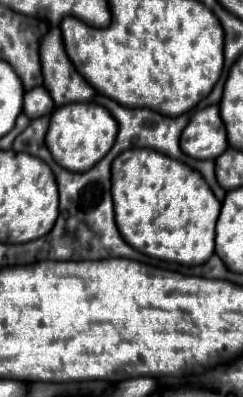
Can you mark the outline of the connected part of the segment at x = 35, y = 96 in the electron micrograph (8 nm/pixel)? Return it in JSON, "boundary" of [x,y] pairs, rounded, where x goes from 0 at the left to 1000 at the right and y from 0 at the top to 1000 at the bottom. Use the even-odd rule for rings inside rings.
{"boundary":[[[181,219],[107,229],[107,244],[99,244],[99,285],[107,285],[123,300],[206,290],[206,285],[222,280],[222,270],[230,270],[230,264],[222,264],[222,254],[206,249],[206,234],[198,234]]]}

